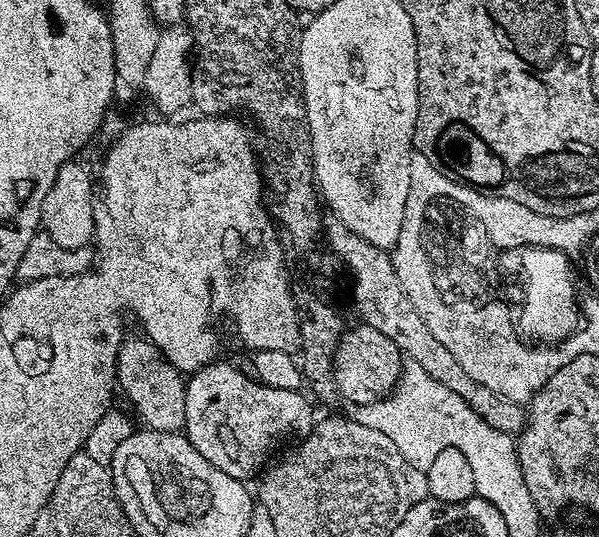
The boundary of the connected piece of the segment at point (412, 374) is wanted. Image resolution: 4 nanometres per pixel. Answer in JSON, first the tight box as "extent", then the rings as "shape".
{"extent":[351,361,481,469],"shape":[[[412,361],[402,366],[397,383],[384,399],[354,406],[351,417],[359,425],[367,425],[367,429],[379,429],[379,433],[391,437],[395,449],[403,453],[405,460],[422,469],[428,469],[443,449],[459,449],[459,453],[469,455],[471,449],[461,440],[461,434],[472,423],[481,423],[479,413],[475,413],[459,393],[451,393],[443,381],[435,381],[427,369]]]}

